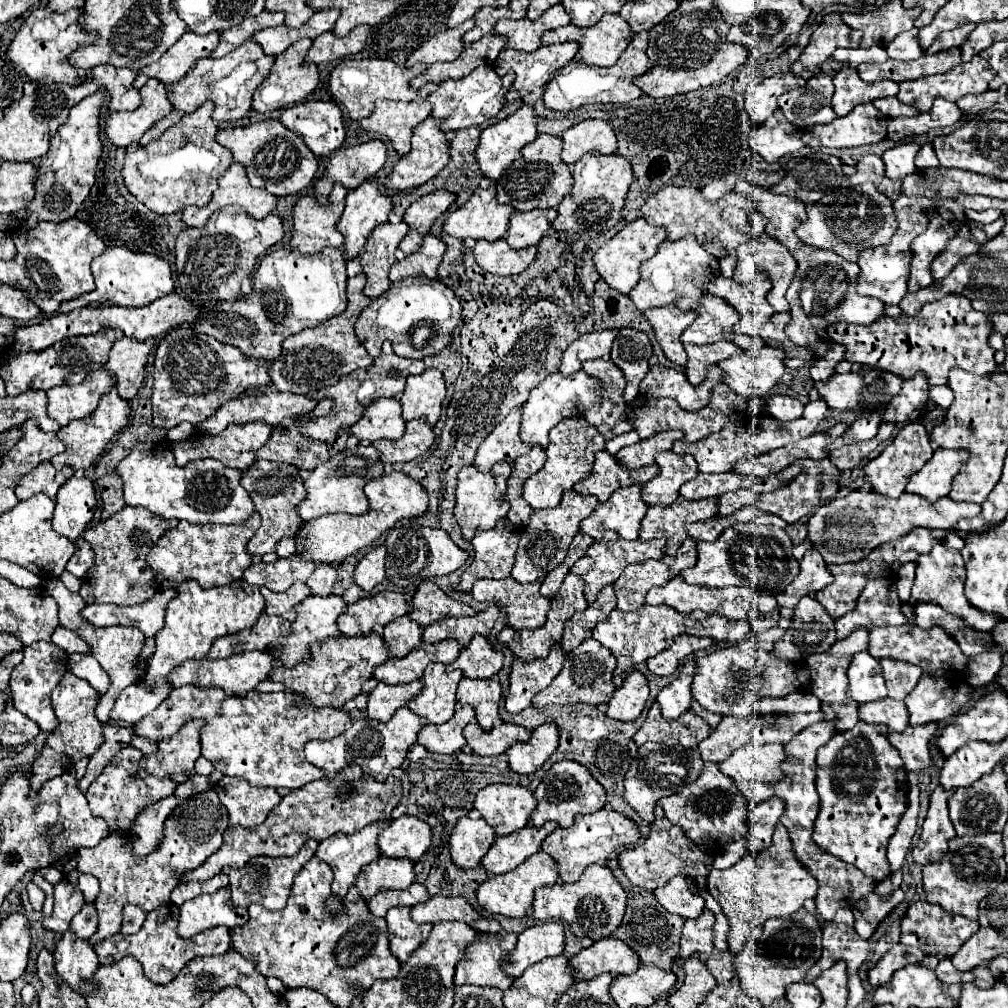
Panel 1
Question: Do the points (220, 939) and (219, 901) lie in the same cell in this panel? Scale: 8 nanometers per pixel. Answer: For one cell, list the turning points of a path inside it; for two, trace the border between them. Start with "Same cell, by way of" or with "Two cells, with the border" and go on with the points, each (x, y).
Two cells, with the border (181, 937), (185, 939), (193, 938), (195, 935), (200, 934), (200, 932), (205, 932), (210, 928), (215, 928), (218, 926), (228, 927), (229, 929)

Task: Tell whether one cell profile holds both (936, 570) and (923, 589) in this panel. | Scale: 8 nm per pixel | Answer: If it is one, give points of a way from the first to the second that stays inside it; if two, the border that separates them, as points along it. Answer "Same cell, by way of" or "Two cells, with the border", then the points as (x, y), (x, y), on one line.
Same cell, by way of (935, 583)

